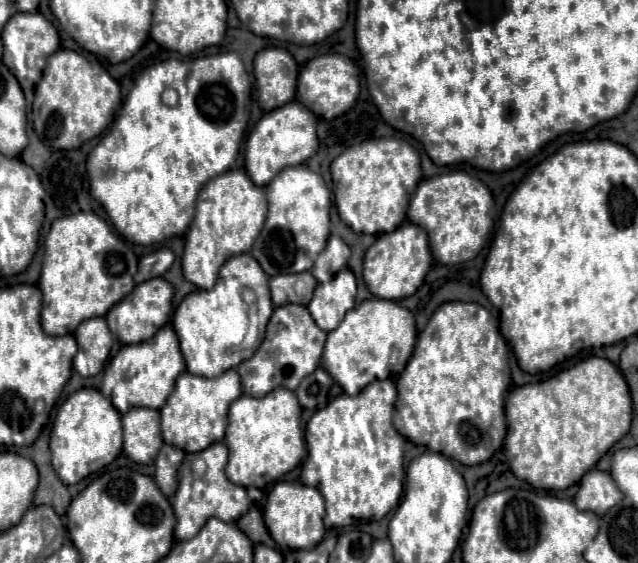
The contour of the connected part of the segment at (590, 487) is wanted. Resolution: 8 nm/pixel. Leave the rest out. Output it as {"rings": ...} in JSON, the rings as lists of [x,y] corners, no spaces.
{"rings":[[[590,469],[580,481],[580,489],[574,495],[574,505],[578,511],[594,511],[596,515],[604,515],[610,507],[614,507],[614,503],[618,503],[618,499],[622,499],[622,493],[610,473]]]}

